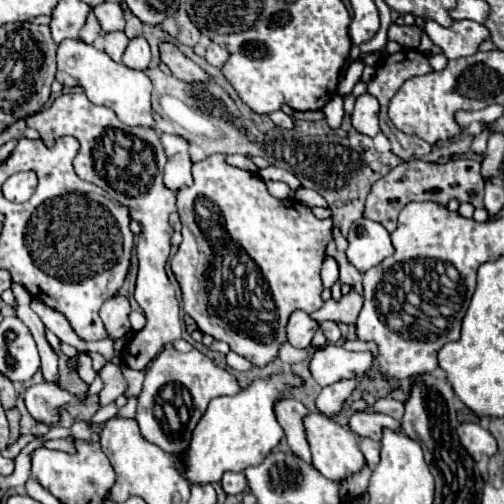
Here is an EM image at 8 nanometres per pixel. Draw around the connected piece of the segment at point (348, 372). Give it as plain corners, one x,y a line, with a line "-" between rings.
340,345
316,349
310,361
312,377
320,387
328,387
342,379
362,379
374,363
370,351
346,351

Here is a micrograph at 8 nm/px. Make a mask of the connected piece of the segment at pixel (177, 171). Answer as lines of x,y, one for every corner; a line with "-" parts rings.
160,135
160,141
164,145
166,153
166,167
164,167
164,185
170,191
180,191
182,187
192,185
192,175
190,175
190,155
188,155
188,143
182,137
174,135

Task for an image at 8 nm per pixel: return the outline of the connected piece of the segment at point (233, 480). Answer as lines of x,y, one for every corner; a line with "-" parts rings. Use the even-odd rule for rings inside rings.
226,473
222,477
222,489
226,491
226,495
240,495
248,489
248,481
244,473

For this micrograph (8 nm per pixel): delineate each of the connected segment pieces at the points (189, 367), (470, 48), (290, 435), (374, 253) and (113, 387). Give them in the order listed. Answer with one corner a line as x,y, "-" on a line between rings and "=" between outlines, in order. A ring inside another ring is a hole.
164,349
146,369
146,381
142,395
138,397
136,413
140,433
162,451
180,457
188,449
192,431
204,415
210,399
220,395
236,395
238,391
240,385
236,377
214,365
200,351
192,349
190,353
178,353
176,349
=
456,21
454,27
438,27
438,23
426,23
426,31
450,59
474,55
478,53
480,43
490,39
490,31
474,21
=
290,397
290,399
284,399
282,403
278,403
276,415
278,415
278,423
282,425
282,429
286,433
286,441
290,445
290,451
296,457
304,459
306,463
312,463
310,447
306,441
304,423
302,423
302,419
308,415
308,409
298,399
=
366,217
352,223
348,241
350,245
346,257
360,273
366,273
394,253
390,233
380,223
374,223
=
108,363
98,375
104,379
104,389
100,391
100,405
104,407
126,391
126,379
124,379
120,367
112,365
112,363

